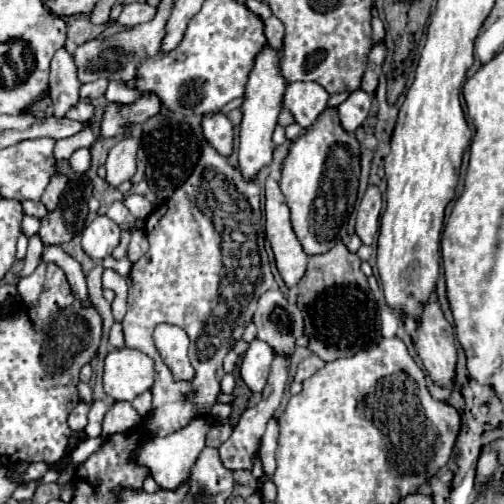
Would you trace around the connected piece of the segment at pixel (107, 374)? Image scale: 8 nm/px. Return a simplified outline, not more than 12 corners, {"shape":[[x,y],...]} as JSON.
{"shape":[[137,349],[105,357],[103,391],[133,401],[153,387],[153,361]]}

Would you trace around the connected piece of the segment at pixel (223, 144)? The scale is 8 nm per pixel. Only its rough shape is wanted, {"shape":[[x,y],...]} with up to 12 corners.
{"shape":[[223,113],[203,115],[203,135],[229,157],[233,125]]}

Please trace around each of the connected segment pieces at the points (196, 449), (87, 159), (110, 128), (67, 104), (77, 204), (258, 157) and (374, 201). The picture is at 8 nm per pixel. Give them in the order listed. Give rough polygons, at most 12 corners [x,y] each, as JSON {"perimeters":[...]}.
{"perimeters":[[[211,417],[151,437],[137,461],[161,489],[177,489],[205,447]],[[77,149],[69,163],[75,173],[91,169],[89,149]],[[145,93],[133,105],[107,105],[101,137],[119,137],[157,115],[161,101]],[[65,47],[53,55],[49,91],[59,119],[79,101],[77,67]],[[63,193],[41,221],[43,245],[63,245],[85,227],[87,199]],[[279,53],[255,59],[241,107],[239,171],[273,161],[285,79]],[[371,185],[357,206],[355,233],[371,245],[379,231],[381,191]]]}

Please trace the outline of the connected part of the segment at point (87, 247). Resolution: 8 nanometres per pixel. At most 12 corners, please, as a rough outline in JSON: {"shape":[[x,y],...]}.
{"shape":[[97,215],[83,231],[83,251],[105,259],[119,245],[121,229]]}

